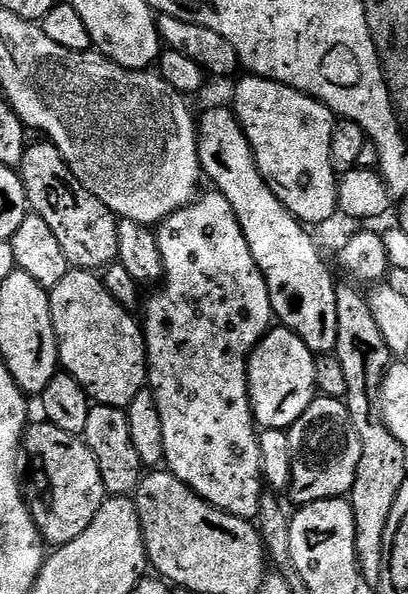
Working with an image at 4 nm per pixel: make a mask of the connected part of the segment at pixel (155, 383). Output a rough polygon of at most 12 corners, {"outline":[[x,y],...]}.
{"outline":[[217,191],[157,226],[144,301],[164,465],[264,492],[246,362],[275,320]]}

